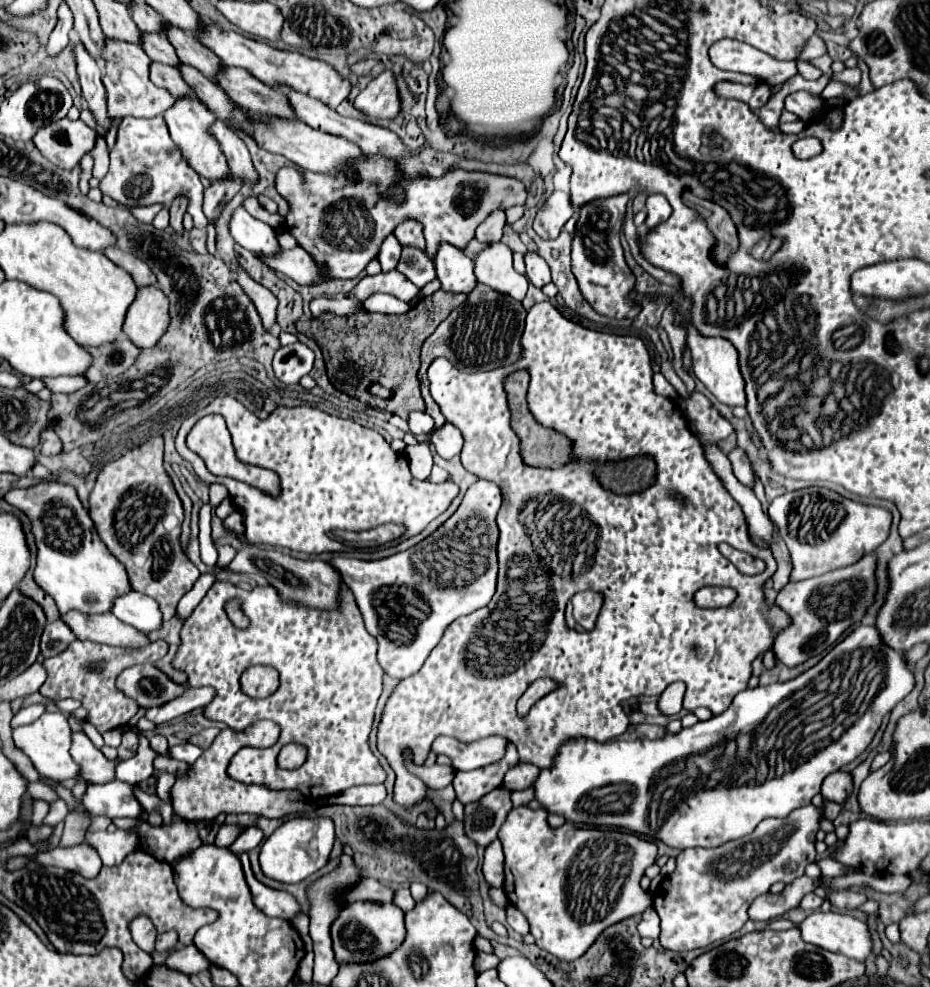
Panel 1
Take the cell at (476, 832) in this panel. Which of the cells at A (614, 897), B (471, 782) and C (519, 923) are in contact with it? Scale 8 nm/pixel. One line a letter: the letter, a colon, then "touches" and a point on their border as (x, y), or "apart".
A: touches (503, 822)
B: touches (484, 795)
C: apart

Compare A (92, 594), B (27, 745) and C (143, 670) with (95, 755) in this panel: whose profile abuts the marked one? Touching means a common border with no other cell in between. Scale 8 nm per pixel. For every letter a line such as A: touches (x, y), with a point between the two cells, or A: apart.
A: apart
B: touches (71, 756)
C: apart

